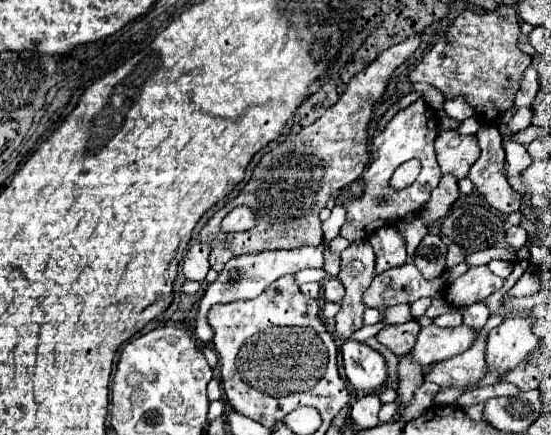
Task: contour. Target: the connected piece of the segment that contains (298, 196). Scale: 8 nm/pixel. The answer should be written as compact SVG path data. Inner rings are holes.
M413 35L407 41L383 51L373 63L365 67L365 71L357 73L349 81L341 99L333 107L329 107L321 119L317 119L313 125L309 125L295 137L281 141L261 157L257 167L253 169L251 179L245 183L239 195L229 203L225 203L225 207L215 211L215 215L207 221L207 225L199 233L201 243L211 245L215 237L231 241L229 249L215 245L209 253L209 263L217 273L225 267L225 263L233 255L255 253L263 249L293 249L307 243L309 245L321 243L323 231L319 211L325 207L331 195L343 191L361 177L367 165L367 125L371 119L373 103L383 95L391 73L409 55L413 55L419 43L421 43L419 35ZM241 205L253 209L257 219L255 227L241 233L227 235L221 233L221 221L227 217L231 209Z

